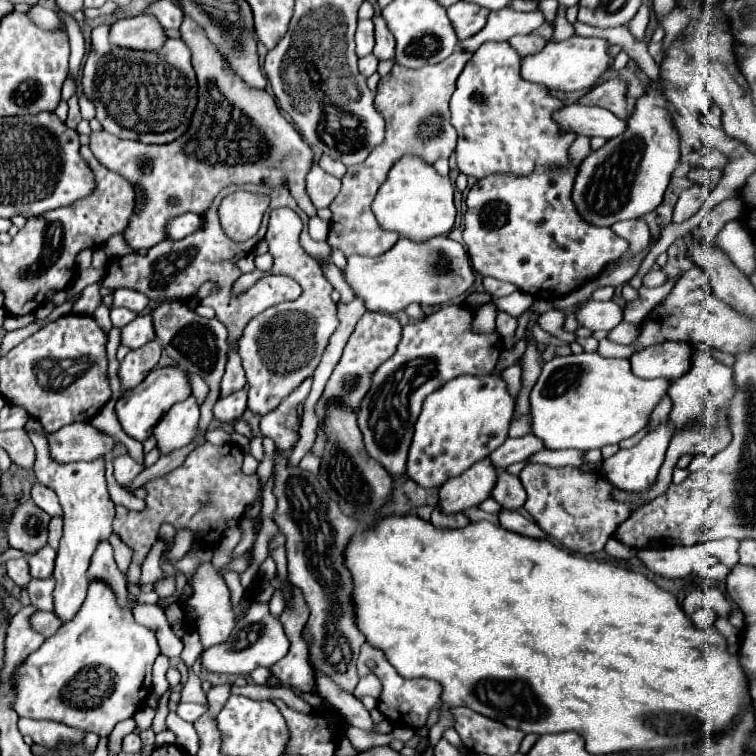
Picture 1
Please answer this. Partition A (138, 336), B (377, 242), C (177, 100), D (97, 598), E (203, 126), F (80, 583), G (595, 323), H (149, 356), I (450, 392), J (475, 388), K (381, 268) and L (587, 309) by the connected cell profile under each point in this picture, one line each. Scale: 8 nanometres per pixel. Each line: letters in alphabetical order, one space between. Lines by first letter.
A
B
C
D
E
F
G L
H
I J
K

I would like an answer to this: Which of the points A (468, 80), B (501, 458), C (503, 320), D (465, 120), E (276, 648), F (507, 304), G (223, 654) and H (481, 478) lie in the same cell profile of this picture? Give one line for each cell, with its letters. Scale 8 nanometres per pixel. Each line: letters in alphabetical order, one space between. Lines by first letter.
A D
B
C
E G
F
H

